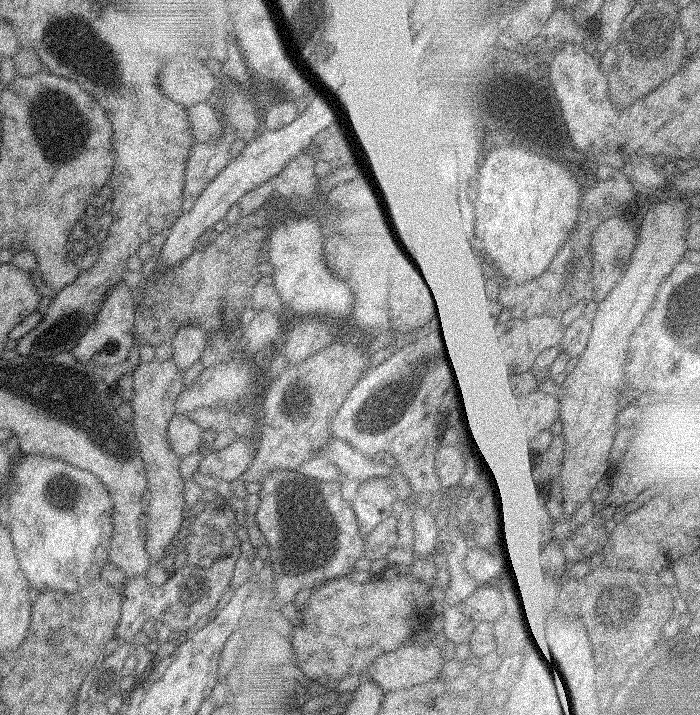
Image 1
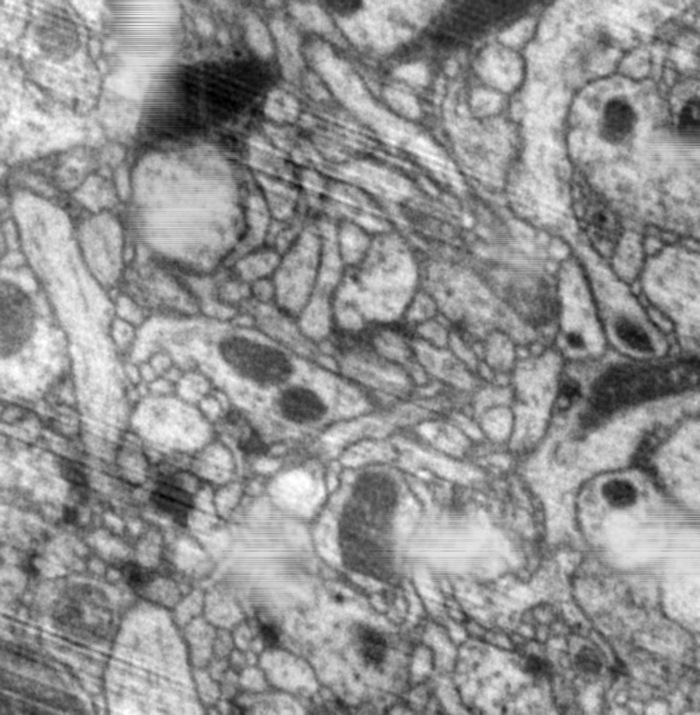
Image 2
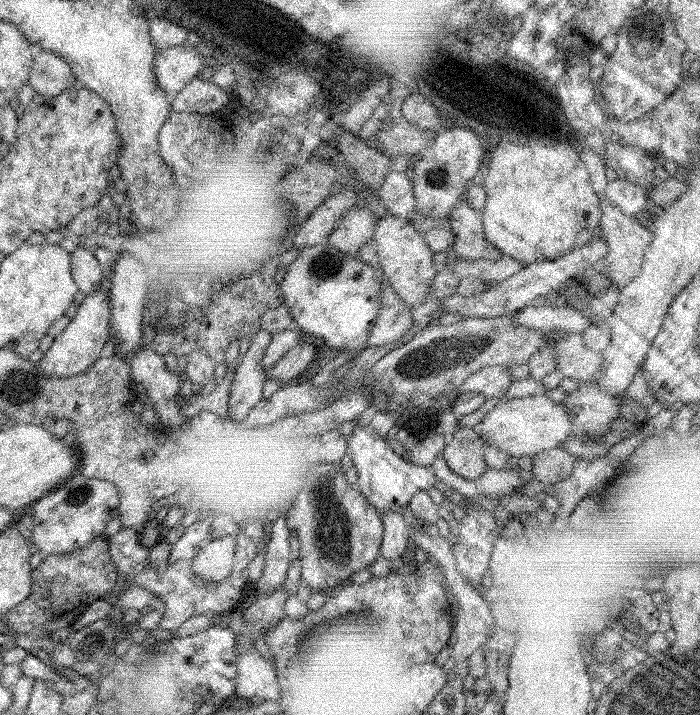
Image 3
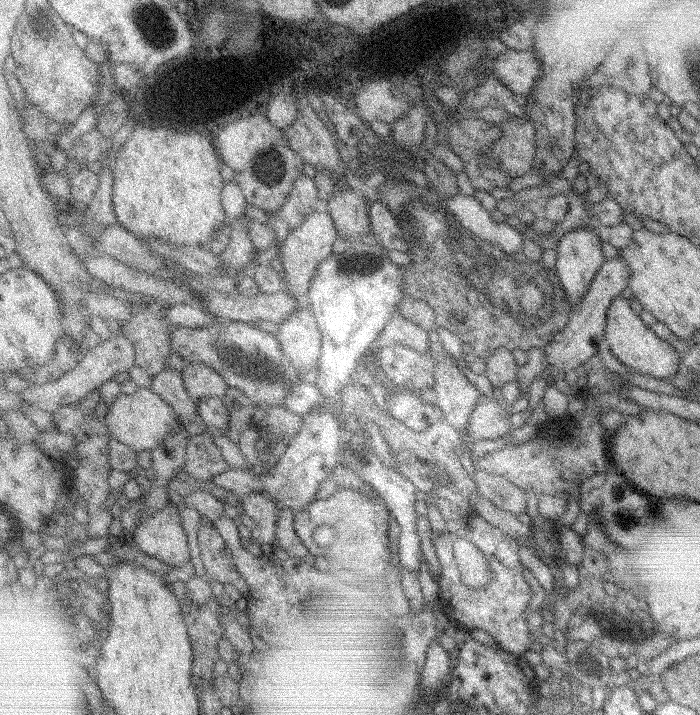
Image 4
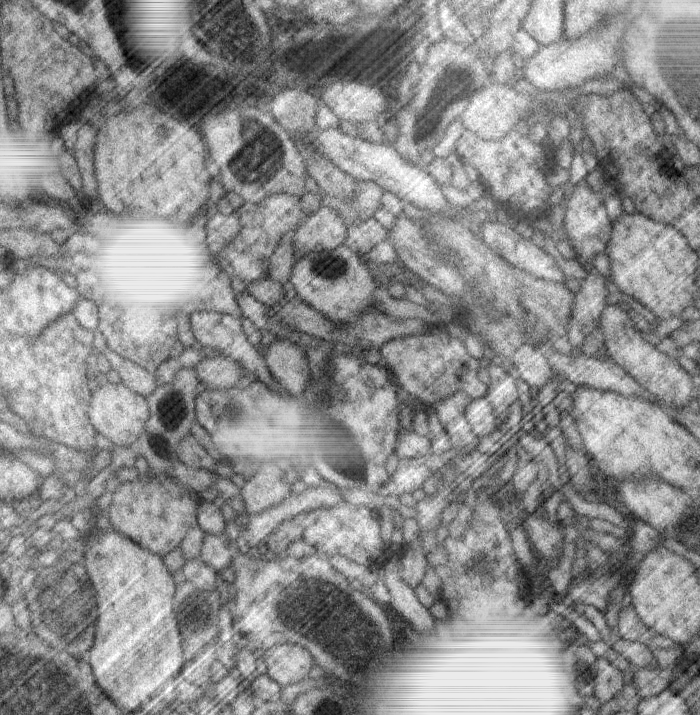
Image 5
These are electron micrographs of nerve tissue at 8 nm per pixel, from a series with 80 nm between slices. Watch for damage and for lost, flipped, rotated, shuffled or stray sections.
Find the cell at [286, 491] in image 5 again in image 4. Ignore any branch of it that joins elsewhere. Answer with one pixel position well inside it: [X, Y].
[260, 507]

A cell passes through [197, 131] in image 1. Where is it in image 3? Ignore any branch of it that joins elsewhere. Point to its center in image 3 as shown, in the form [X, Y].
[200, 97]

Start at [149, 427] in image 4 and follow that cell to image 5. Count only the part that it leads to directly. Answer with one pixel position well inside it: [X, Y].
[121, 415]

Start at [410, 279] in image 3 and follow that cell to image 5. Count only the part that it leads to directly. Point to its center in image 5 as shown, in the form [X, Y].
[326, 230]

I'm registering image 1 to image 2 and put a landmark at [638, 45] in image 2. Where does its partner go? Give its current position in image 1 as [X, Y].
[33, 43]

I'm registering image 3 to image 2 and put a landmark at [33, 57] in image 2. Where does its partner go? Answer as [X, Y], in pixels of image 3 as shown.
[664, 60]

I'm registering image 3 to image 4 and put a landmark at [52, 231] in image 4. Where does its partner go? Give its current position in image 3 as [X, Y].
[670, 240]

